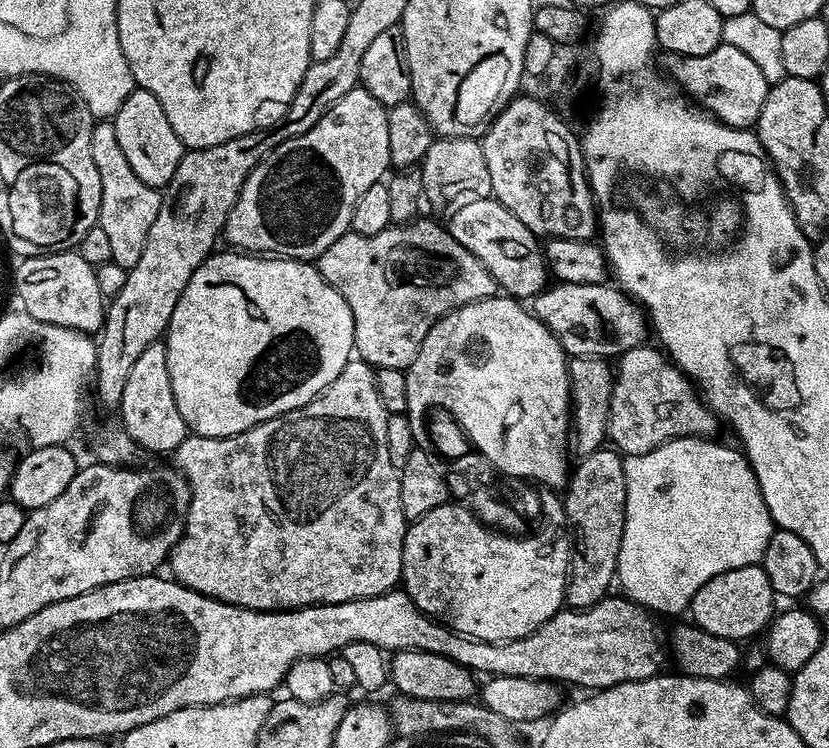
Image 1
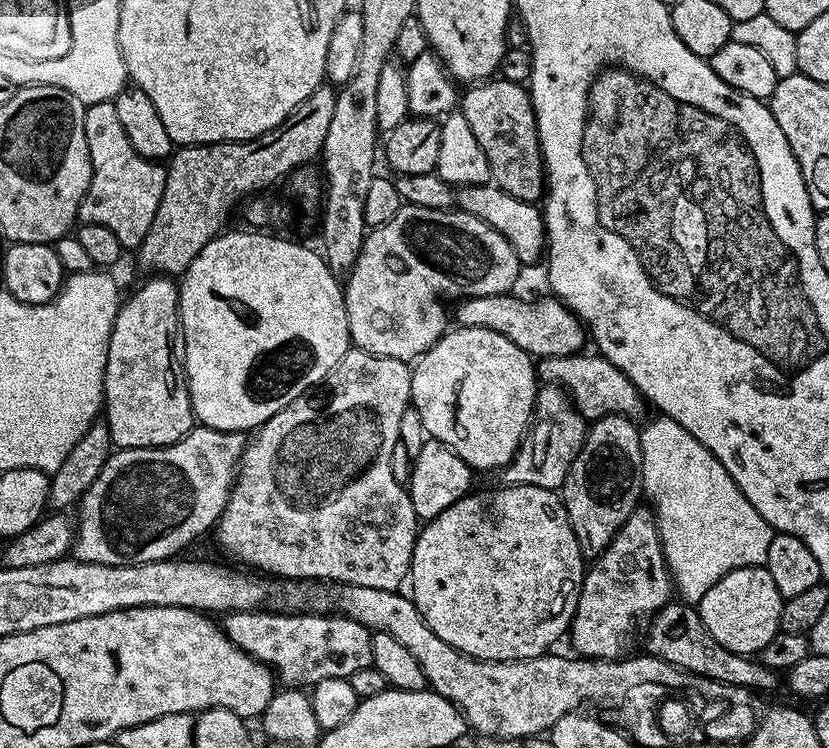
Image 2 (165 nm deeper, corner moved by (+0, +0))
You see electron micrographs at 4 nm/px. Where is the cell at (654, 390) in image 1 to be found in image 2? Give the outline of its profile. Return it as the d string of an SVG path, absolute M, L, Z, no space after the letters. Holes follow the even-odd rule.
M584 355L543 357L538 364L539 379L544 382L555 382L561 388L566 389L568 395L572 397L572 401L576 403L576 409L589 422L601 420L605 414L629 418L637 418L636 416L642 415L644 406L646 408L646 400L634 382L605 356Z

